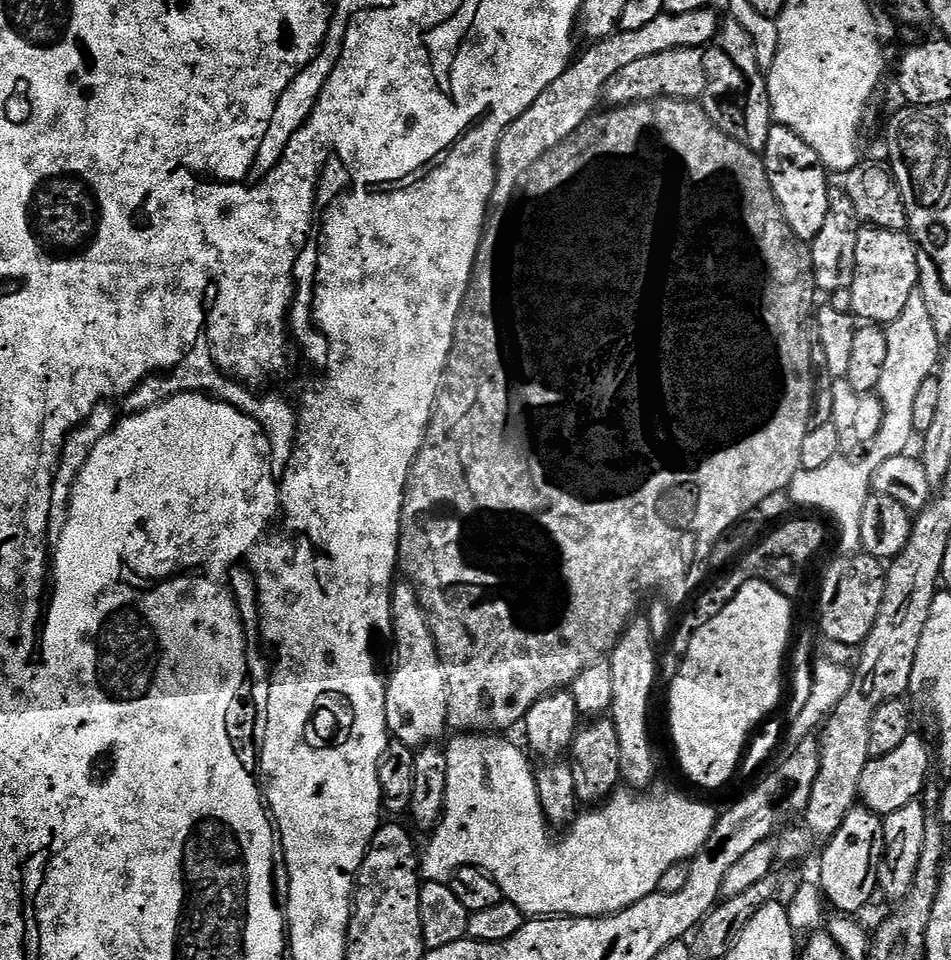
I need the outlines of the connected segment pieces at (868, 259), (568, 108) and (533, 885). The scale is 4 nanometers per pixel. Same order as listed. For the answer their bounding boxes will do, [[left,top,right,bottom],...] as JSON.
[[851,226,919,326],[482,7,722,248],[422,734,718,918]]

